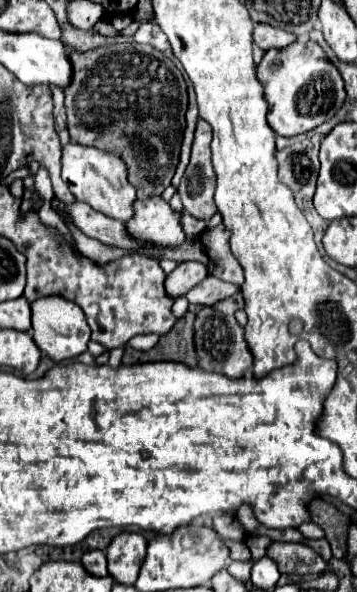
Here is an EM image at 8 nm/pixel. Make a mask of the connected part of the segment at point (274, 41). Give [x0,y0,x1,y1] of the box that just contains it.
[253,24,297,50]

